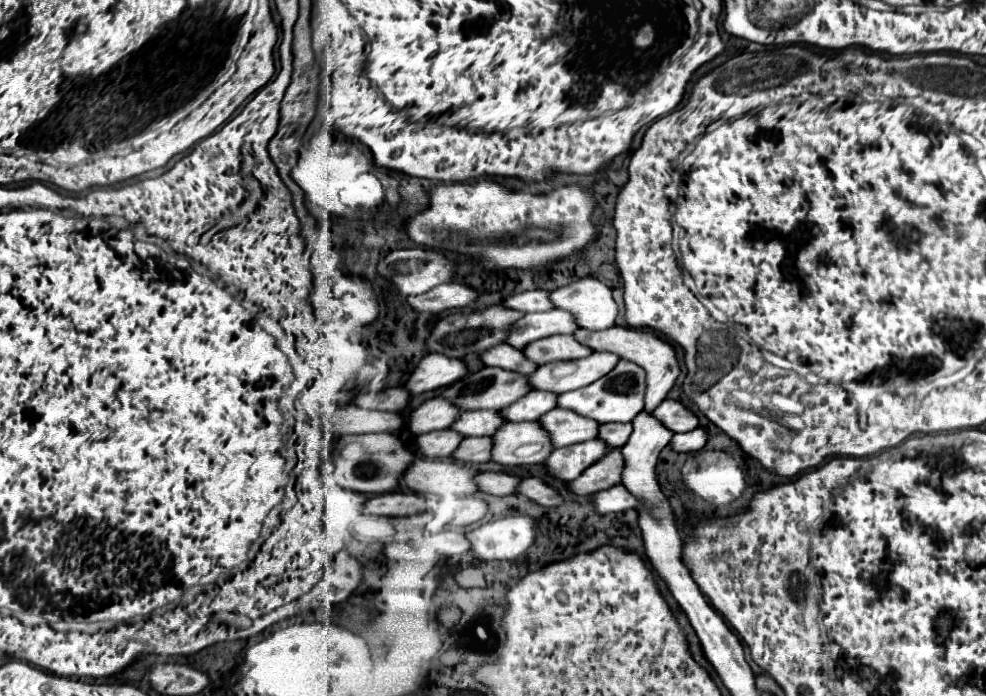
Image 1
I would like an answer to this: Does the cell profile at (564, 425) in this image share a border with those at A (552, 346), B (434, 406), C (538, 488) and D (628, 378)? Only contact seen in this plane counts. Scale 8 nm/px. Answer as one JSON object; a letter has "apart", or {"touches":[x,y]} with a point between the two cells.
{"A":"apart","B":"apart","C":"apart","D":{"touches":[578,414]}}

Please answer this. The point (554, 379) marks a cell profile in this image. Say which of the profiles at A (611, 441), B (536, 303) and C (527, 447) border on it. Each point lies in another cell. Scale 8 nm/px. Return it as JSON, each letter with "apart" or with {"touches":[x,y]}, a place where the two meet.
{"A":"apart","B":"apart","C":"apart"}

